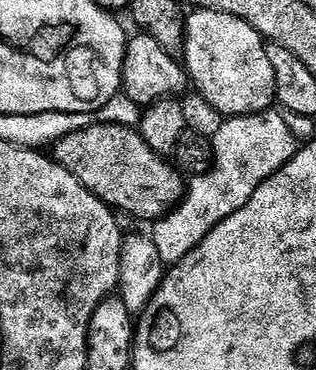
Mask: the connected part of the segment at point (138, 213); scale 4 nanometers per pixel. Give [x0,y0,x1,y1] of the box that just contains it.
[52,123,183,221]

